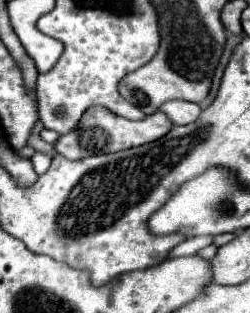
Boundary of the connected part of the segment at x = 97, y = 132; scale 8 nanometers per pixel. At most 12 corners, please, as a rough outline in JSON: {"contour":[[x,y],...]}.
{"contour":[[105,107],[83,113],[57,141],[67,159],[157,141],[173,127],[163,111],[129,121]]}

